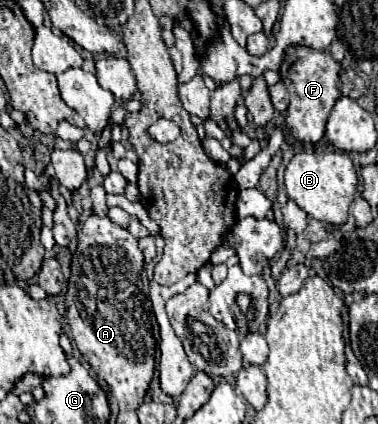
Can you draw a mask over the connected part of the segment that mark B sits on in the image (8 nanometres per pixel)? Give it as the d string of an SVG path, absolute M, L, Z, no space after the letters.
M295 153L285 169L285 191L309 217L343 225L347 211L357 191L357 173L347 153Z

